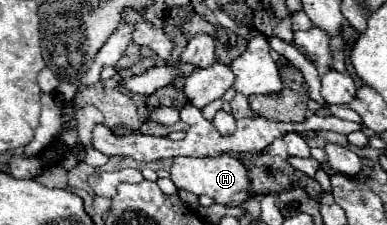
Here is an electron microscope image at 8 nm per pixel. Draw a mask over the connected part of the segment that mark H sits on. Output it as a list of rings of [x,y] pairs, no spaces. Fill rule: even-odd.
[[[222,154],[218,158],[178,156],[178,158],[174,158],[174,164],[170,166],[170,180],[178,188],[184,188],[196,196],[206,194],[206,196],[214,198],[214,202],[220,202],[220,204],[236,204],[238,206],[250,198],[250,194],[248,194],[250,182],[246,176],[246,168],[232,154]]]

